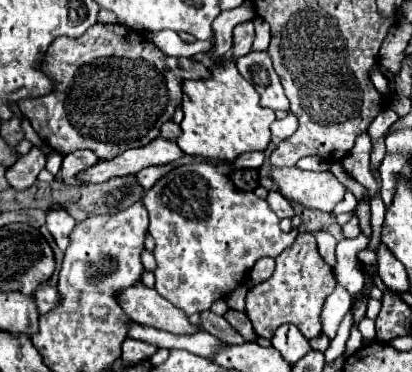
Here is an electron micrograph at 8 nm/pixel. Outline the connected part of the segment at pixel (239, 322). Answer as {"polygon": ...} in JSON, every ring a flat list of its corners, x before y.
{"polygon":[[228,310,226,314,224,314,224,318,244,336,244,340,246,342,256,342,256,332,254,332,254,328,252,328,252,324,250,324,250,320,248,320,248,316,244,314,244,312,236,312,236,310]]}

